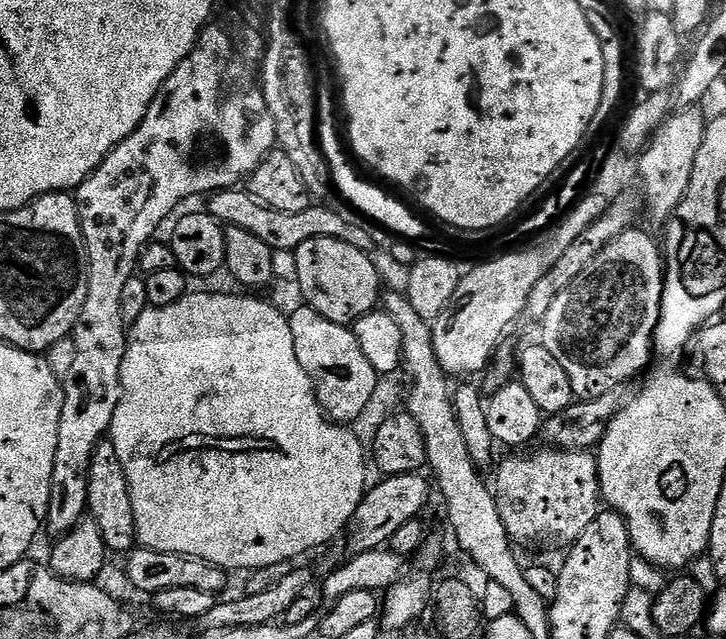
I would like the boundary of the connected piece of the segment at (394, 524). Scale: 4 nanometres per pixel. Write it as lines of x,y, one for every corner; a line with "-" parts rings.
420,472
384,476
376,485
373,483
365,491
358,510
352,515
350,531
347,533
349,553
366,554
375,548
391,545
393,534
402,526
406,526
406,522
421,515
420,511
428,504
429,477
425,476

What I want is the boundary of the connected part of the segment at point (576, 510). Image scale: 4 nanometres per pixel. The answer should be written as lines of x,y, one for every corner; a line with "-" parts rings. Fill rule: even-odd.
544,451
548,452
536,452
533,456
512,454
509,460
501,462
500,469
498,464
494,483
498,514
502,514
502,522
517,545
553,540
572,546
602,508
596,458
591,451

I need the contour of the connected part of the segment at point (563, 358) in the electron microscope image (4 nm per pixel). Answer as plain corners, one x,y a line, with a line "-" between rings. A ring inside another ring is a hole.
629,230
611,240
594,262
590,262
590,266
586,266
586,270
582,270
582,274
578,274
578,278
574,278
558,298
554,298
550,310
546,310
544,315
542,343
550,354
554,354
562,370
566,370
566,378
576,400
602,398
602,394
624,386
636,375
639,377
649,367
648,359
653,359
666,260
660,257
660,248
650,233
636,231

